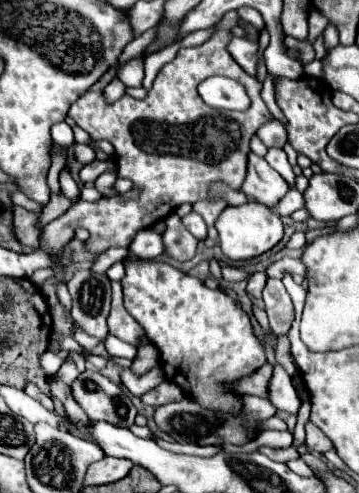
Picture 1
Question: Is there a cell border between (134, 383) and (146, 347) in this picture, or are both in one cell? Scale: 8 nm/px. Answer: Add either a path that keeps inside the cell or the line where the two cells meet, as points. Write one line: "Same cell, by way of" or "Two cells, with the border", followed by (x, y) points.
Two cells, with the border (130, 368), (131, 370), (133, 370), (135, 374), (143, 375), (146, 374), (149, 370), (152, 370), (155, 366), (157, 366), (157, 364), (161, 363)

